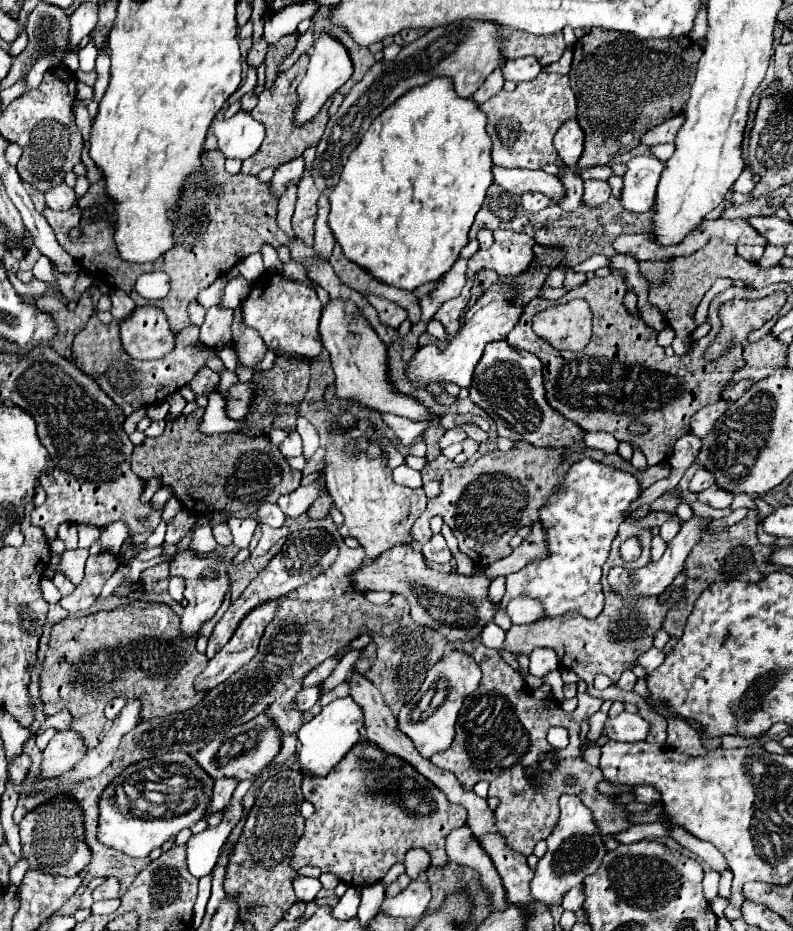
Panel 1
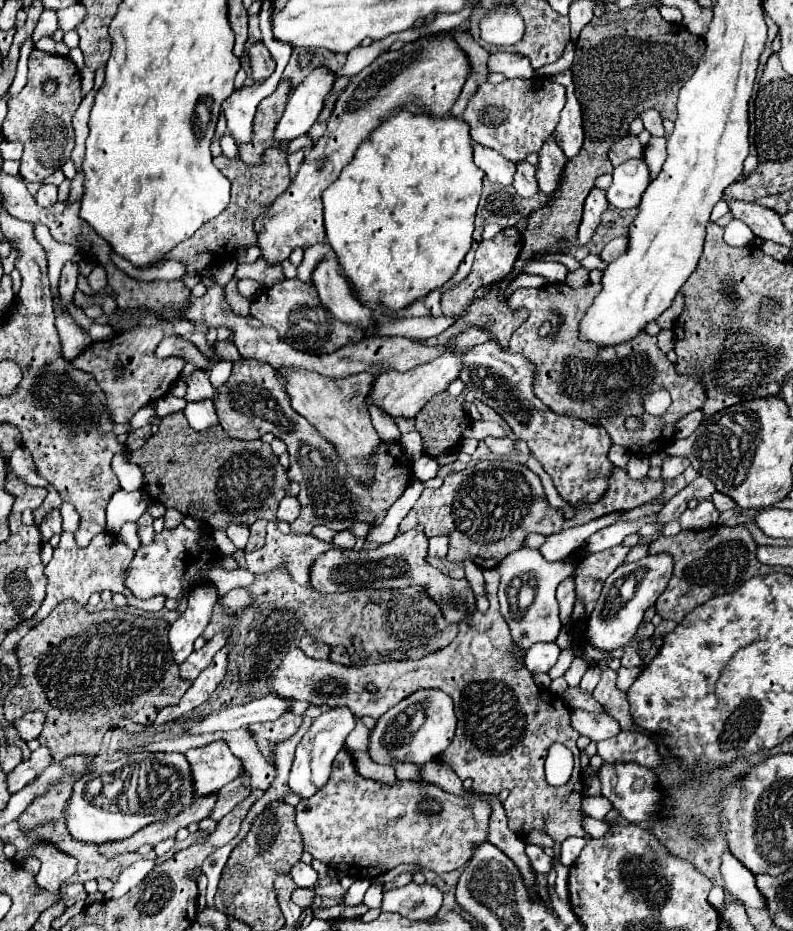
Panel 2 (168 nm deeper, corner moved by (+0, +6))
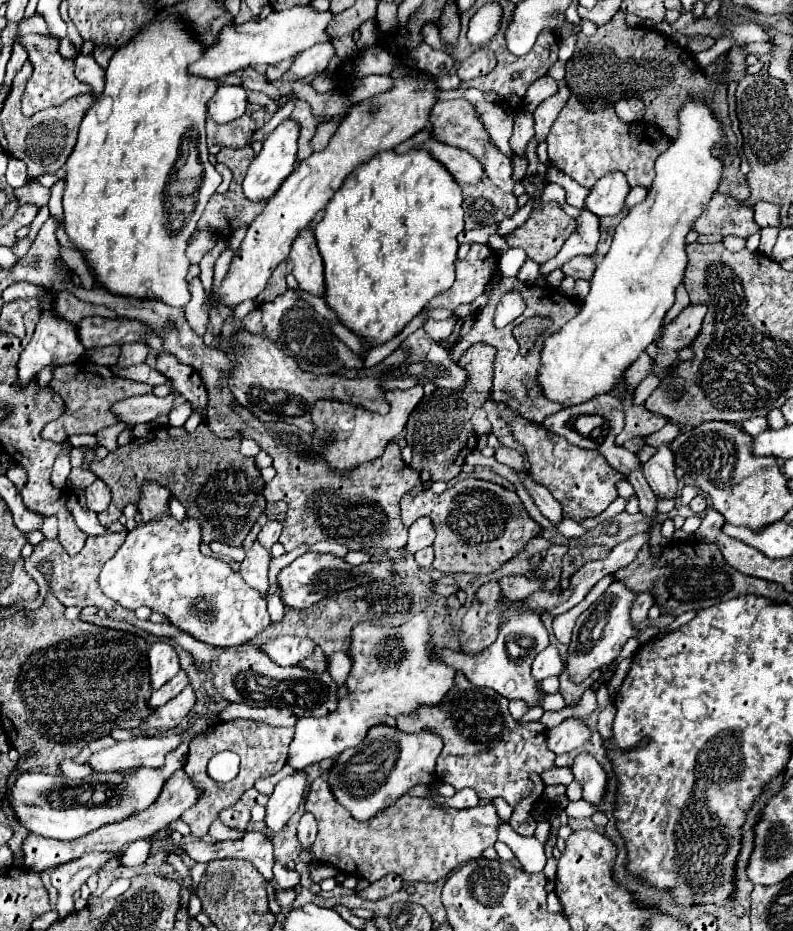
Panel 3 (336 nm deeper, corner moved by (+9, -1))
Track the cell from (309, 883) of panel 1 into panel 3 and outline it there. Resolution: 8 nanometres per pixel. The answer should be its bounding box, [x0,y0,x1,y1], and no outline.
[274,863,300,889]

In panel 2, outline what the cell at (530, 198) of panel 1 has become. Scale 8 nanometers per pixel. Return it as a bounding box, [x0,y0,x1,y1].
[515,162,539,198]

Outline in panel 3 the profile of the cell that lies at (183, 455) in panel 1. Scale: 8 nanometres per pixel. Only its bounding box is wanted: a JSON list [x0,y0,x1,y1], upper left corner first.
[90,425,266,547]

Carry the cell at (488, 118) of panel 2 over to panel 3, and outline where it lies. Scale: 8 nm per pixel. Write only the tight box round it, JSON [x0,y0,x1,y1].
[428,99,490,159]

